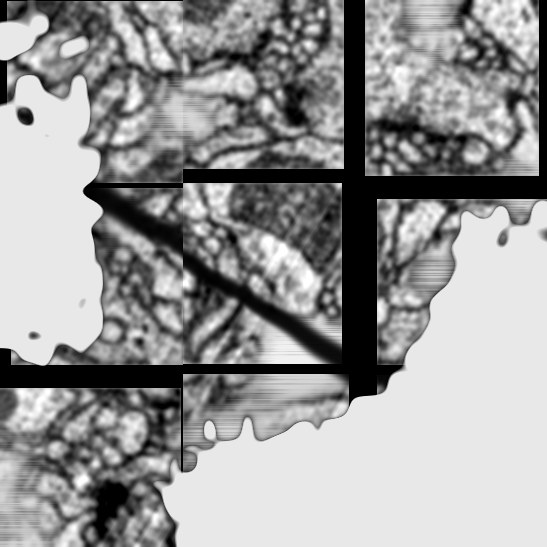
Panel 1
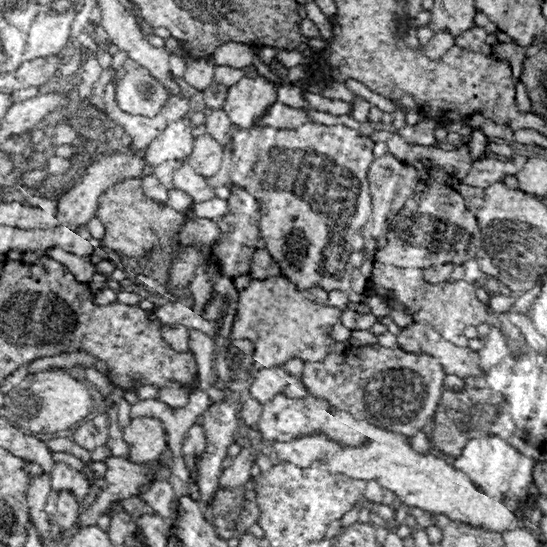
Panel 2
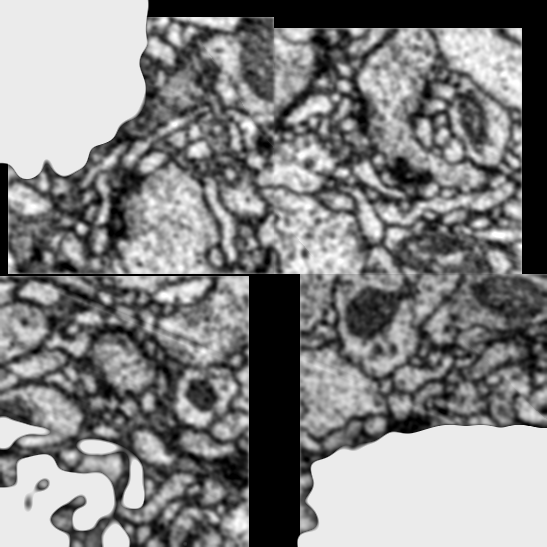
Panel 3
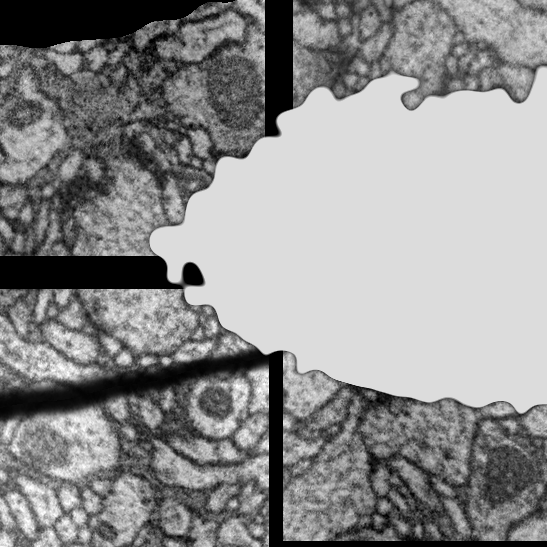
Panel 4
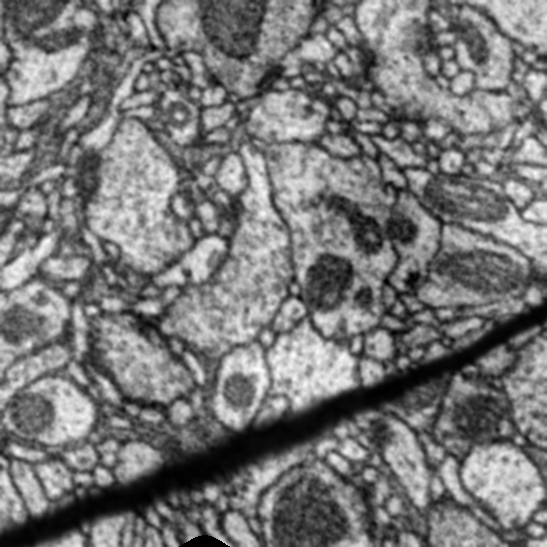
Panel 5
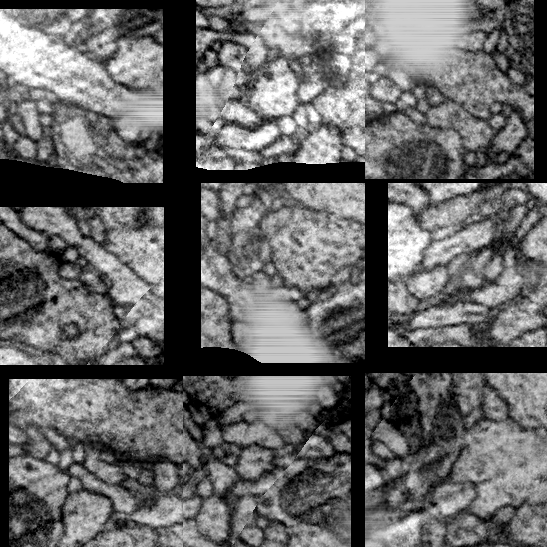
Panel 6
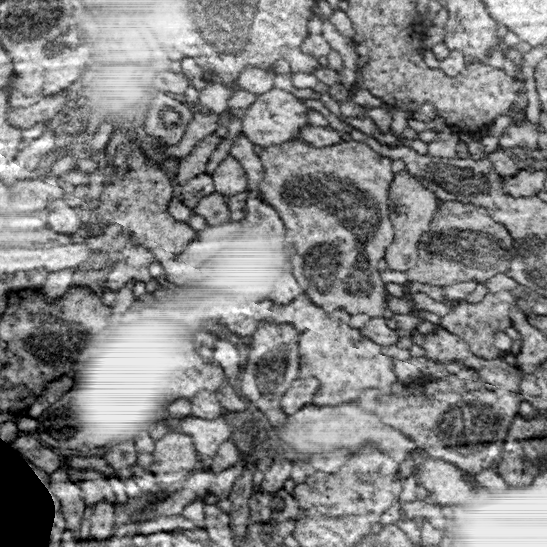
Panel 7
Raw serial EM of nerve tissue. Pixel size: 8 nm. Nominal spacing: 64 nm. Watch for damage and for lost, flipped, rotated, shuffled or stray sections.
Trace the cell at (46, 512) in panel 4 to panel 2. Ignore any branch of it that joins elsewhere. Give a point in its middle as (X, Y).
(64, 478)

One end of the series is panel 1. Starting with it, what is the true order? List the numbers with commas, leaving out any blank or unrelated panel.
1, 6, 2, 7, 5, 3, 4

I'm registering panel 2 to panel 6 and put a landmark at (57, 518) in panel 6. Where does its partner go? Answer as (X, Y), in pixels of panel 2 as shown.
(367, 183)

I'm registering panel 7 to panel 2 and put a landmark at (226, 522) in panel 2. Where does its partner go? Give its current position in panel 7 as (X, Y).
(261, 535)

